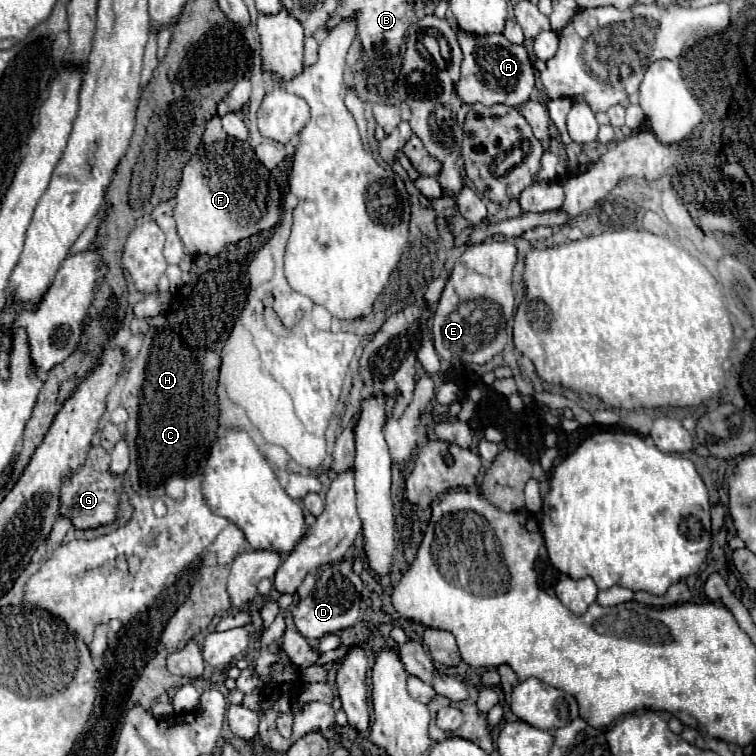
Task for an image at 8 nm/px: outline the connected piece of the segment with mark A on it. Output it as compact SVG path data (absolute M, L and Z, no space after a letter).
M457 29L457 37L463 49L461 79L457 83L457 95L465 103L505 103L505 105L523 105L529 101L529 95L535 87L535 71L529 61L529 53L523 45L513 45L503 35L469 35Z

